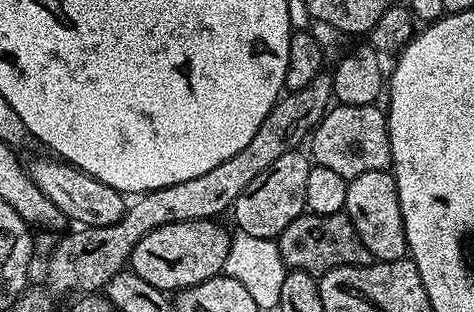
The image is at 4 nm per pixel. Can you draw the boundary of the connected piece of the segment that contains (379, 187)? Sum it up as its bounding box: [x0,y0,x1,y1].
[344,170,408,260]

